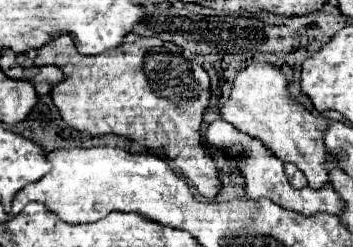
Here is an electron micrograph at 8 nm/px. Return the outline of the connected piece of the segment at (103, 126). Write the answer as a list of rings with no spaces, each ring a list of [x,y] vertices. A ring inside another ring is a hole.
[[[63,35],[37,51],[35,65],[57,65],[61,69],[67,65],[79,67],[79,69],[63,69],[65,81],[61,81],[51,89],[53,103],[59,109],[61,119],[69,127],[77,131],[93,133],[93,135],[105,135],[105,133],[123,135],[147,149],[157,149],[177,167],[175,171],[183,175],[197,189],[199,195],[211,199],[219,193],[221,189],[219,169],[213,157],[207,153],[207,147],[201,135],[203,113],[209,107],[209,99],[211,99],[209,75],[197,61],[185,59],[183,53],[177,51],[173,43],[165,43],[157,37],[139,37],[135,43],[119,45],[111,53],[85,57],[77,53],[73,39],[69,35]]]

